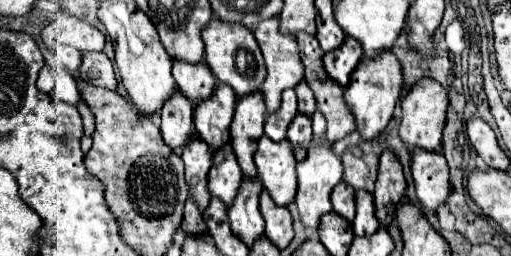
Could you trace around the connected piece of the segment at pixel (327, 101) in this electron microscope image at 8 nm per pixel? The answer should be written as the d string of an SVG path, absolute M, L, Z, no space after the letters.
M299 32L297 42L305 66L305 80L315 92L317 108L327 118L327 140L337 142L355 130L355 118L345 104L343 88L335 80L331 80L323 68L323 50L319 48L315 36Z

